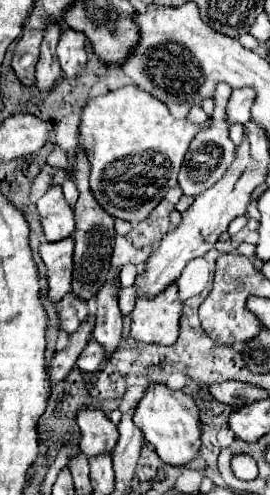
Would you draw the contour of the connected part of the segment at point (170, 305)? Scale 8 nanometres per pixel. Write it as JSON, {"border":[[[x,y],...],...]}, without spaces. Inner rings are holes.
{"border":[[[176,283],[166,287],[154,299],[140,297],[130,313],[132,337],[140,343],[174,345],[178,339],[182,303]]]}

